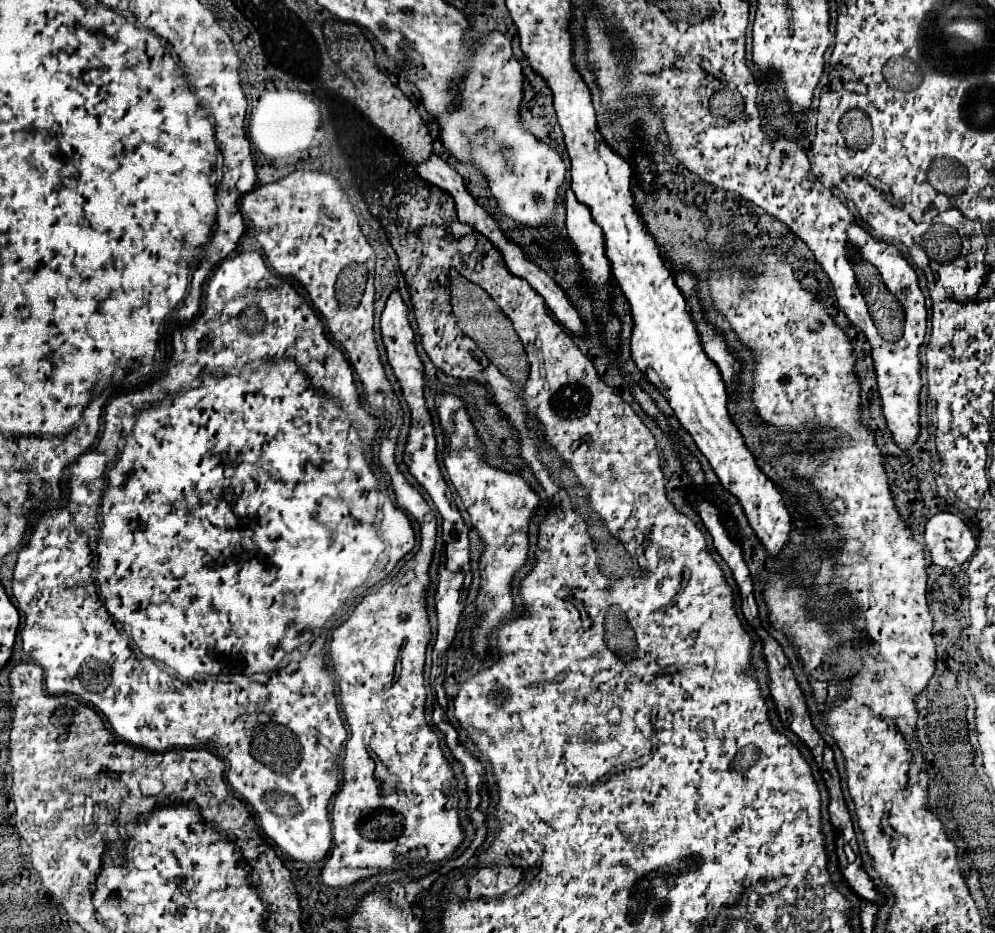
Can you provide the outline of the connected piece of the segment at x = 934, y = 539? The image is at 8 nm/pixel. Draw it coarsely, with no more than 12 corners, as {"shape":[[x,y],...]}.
{"shape":[[953,513],[927,521],[925,545],[935,565],[961,567],[977,543]]}

